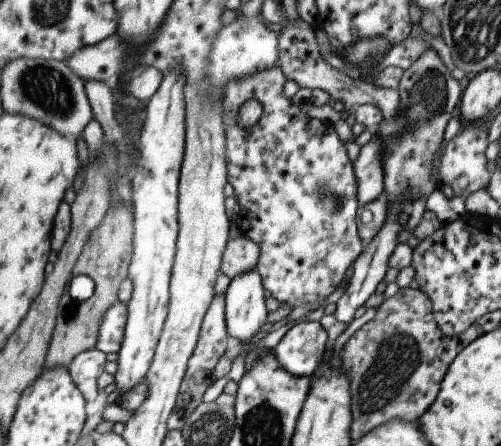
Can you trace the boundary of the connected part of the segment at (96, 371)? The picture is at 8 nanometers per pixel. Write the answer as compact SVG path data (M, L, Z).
M95 347L76 354L67 370L70 379L76 384L86 404L96 399L96 378L103 372L104 354Z

